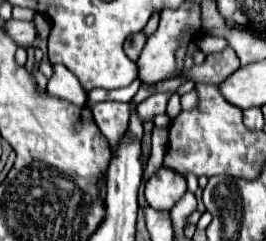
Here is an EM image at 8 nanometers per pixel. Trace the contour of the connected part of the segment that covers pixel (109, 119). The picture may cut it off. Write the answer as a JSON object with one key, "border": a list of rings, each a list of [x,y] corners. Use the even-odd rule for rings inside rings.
{"border":[[[142,85],[136,93],[136,97],[130,103],[114,103],[114,101],[104,101],[98,103],[96,107],[92,107],[93,119],[100,127],[100,131],[106,135],[110,149],[114,149],[114,145],[120,143],[124,131],[128,129],[130,123],[130,111],[132,107],[136,107],[140,101],[144,101],[148,97],[148,85]]]}

